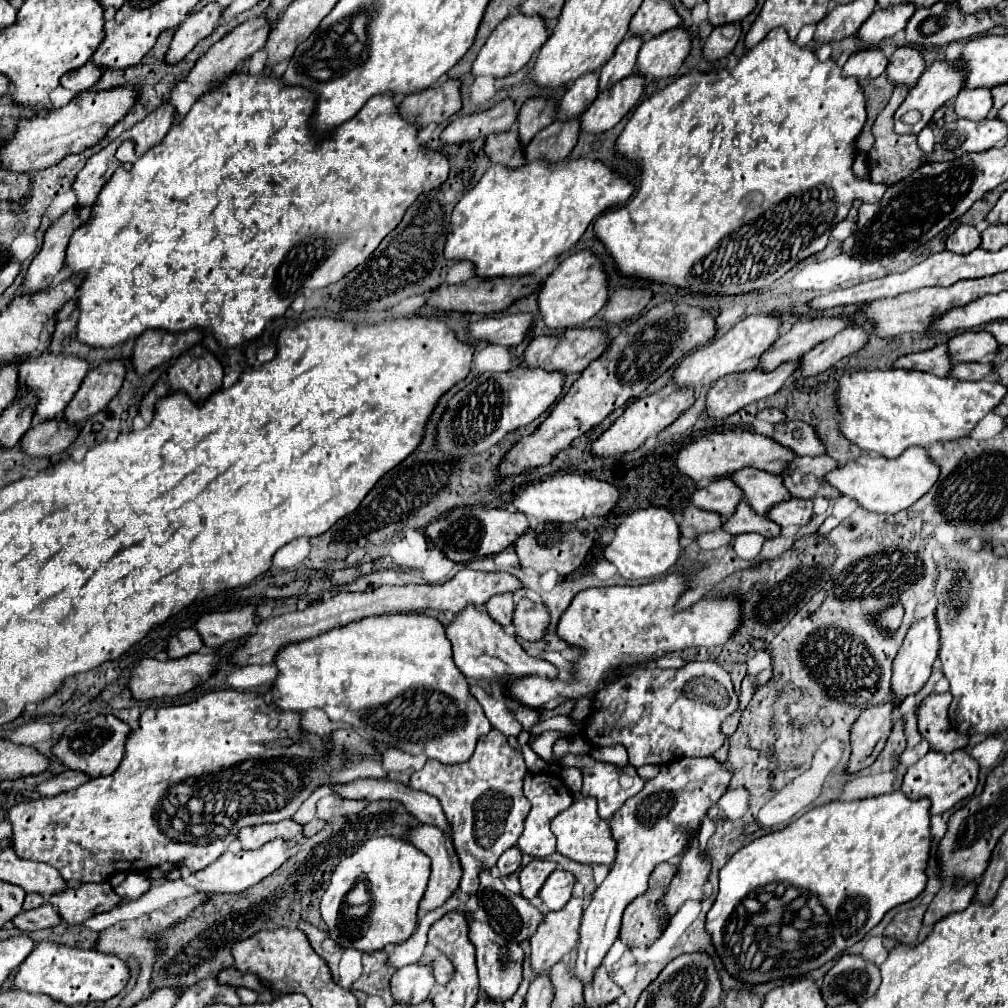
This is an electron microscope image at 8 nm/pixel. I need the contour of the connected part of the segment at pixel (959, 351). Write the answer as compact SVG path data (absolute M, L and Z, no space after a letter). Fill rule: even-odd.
M981 330L981 332L961 332L949 338L947 342L947 354L951 356L951 362L979 362L987 354L997 352L997 340Z

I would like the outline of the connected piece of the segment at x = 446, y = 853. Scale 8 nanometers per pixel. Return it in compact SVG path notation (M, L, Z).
M417 824L417 826L409 828L409 842L431 858L431 878L429 878L429 884L427 884L427 890L425 890L425 896L423 896L419 908L421 910L435 910L443 902L447 902L447 898L451 898L451 894L459 888L461 864L459 864L455 848L453 848L453 840L441 828L435 828L429 824Z

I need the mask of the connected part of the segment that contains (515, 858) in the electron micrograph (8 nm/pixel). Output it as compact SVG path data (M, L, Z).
M509 848L501 854L499 862L497 862L497 870L501 874L501 878L507 878L509 874L513 874L517 868L521 866L521 850L519 848Z

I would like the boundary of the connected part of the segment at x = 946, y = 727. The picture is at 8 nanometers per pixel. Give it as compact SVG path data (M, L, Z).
M929 694L917 712L919 718L919 732L925 740L929 740L931 750L939 752L955 752L969 744L969 736L957 732L949 722L949 704L951 694Z

